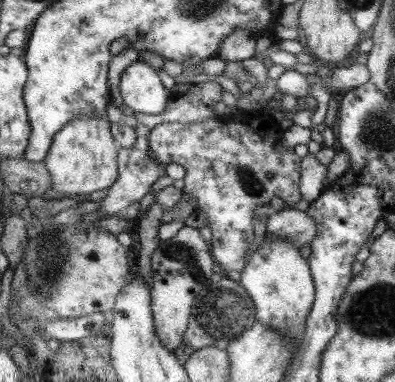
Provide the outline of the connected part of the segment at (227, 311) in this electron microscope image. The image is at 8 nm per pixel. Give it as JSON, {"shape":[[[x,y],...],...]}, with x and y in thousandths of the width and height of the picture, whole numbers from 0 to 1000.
{"shape":[[[570,720],[554,738],[539,738],[499,775],[476,840],[478,864],[468,869],[468,906],[491,916],[524,903],[572,914],[587,890],[646,846],[646,822],[646,796],[620,754]]]}

